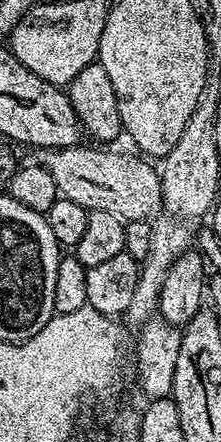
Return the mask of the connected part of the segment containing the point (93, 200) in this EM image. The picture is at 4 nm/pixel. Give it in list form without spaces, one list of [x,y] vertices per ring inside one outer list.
[[[60,146],[42,155],[41,165],[53,176],[60,195],[73,200],[73,204],[81,204],[81,208],[89,212],[113,212],[113,216],[122,218],[124,223],[154,219],[163,204],[160,171],[156,167],[154,170],[151,167],[154,165],[138,153],[122,154],[119,150],[111,150],[115,148],[91,146]]]

